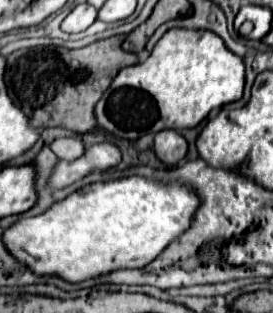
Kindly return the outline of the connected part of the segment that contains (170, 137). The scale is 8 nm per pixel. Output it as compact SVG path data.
M165 129L165 131L159 131L155 137L155 151L161 161L165 161L167 165L173 165L185 157L187 141L175 129Z

